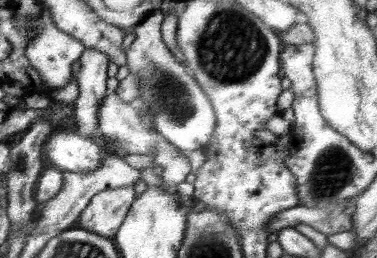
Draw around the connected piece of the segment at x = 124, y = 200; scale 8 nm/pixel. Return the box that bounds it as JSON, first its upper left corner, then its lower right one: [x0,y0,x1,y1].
[76,186,136,238]

